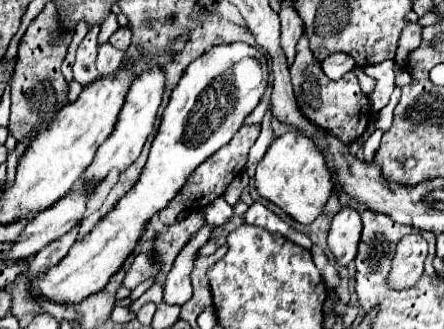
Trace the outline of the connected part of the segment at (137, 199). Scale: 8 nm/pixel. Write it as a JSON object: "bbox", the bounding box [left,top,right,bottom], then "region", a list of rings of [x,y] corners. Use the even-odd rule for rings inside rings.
{"bbox":[28,43,268,305],"region":[[[230,43],[230,45],[218,45],[212,47],[208,53],[204,53],[200,59],[192,61],[188,65],[188,69],[184,71],[182,79],[178,81],[178,85],[172,89],[170,95],[170,103],[166,105],[164,113],[162,113],[162,121],[158,127],[158,133],[152,141],[152,149],[148,155],[148,161],[140,173],[138,183],[116,203],[116,207],[98,221],[98,225],[78,243],[72,245],[70,253],[52,269],[40,273],[36,279],[28,281],[28,293],[34,301],[42,301],[48,299],[52,303],[60,303],[60,305],[76,305],[82,299],[102,291],[108,281],[112,279],[112,275],[124,265],[124,261],[132,255],[138,239],[142,237],[148,221],[162,211],[162,207],[168,207],[170,199],[178,195],[178,191],[184,187],[186,179],[190,177],[190,173],[204,163],[216,149],[224,147],[224,143],[228,143],[234,133],[240,129],[240,125],[244,123],[246,115],[258,105],[260,97],[266,91],[266,83],[268,83],[268,65],[266,65],[266,57],[264,53],[260,53],[258,49],[246,45],[246,43]]]}

